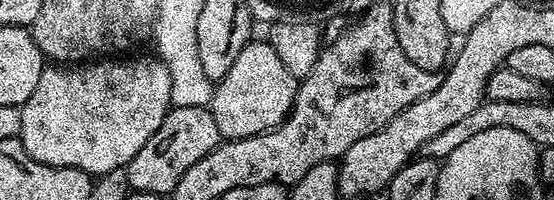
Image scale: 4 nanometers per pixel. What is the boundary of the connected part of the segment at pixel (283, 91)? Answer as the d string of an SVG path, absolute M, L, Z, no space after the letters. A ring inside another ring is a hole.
M252 41L237 53L237 61L233 61L233 69L218 80L214 88L210 111L213 121L217 121L217 129L224 140L244 139L271 131L279 127L291 114L291 106L295 103L295 94L299 83L285 69L281 57L273 53L270 42Z

